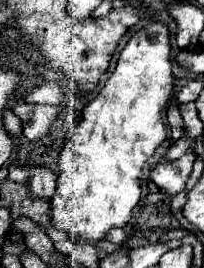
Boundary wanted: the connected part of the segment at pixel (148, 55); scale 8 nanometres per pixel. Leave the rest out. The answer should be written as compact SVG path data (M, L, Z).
M151 21L147 27L143 27L143 29L139 29L137 33L131 35L131 39L127 41L127 45L119 53L119 59L117 59L117 65L115 65L113 73L109 75L109 79L105 81L105 85L101 87L101 91L85 105L80 123L70 130L69 141L65 144L65 149L61 151L61 157L59 157L59 169L61 169L61 173L57 177L57 191L55 191L53 199L51 199L51 223L53 223L55 229L61 229L61 231L67 231L73 237L97 243L99 239L105 239L105 233L111 227L123 227L129 221L131 211L133 211L133 207L137 205L137 201L141 197L141 187L139 187L141 169L151 159L153 151L169 137L169 133L167 133L169 129L165 125L165 111L169 107L169 99L171 99L171 93L173 93L173 65L175 65L175 61L171 57L171 31L169 31L167 23L155 23L155 21Z

